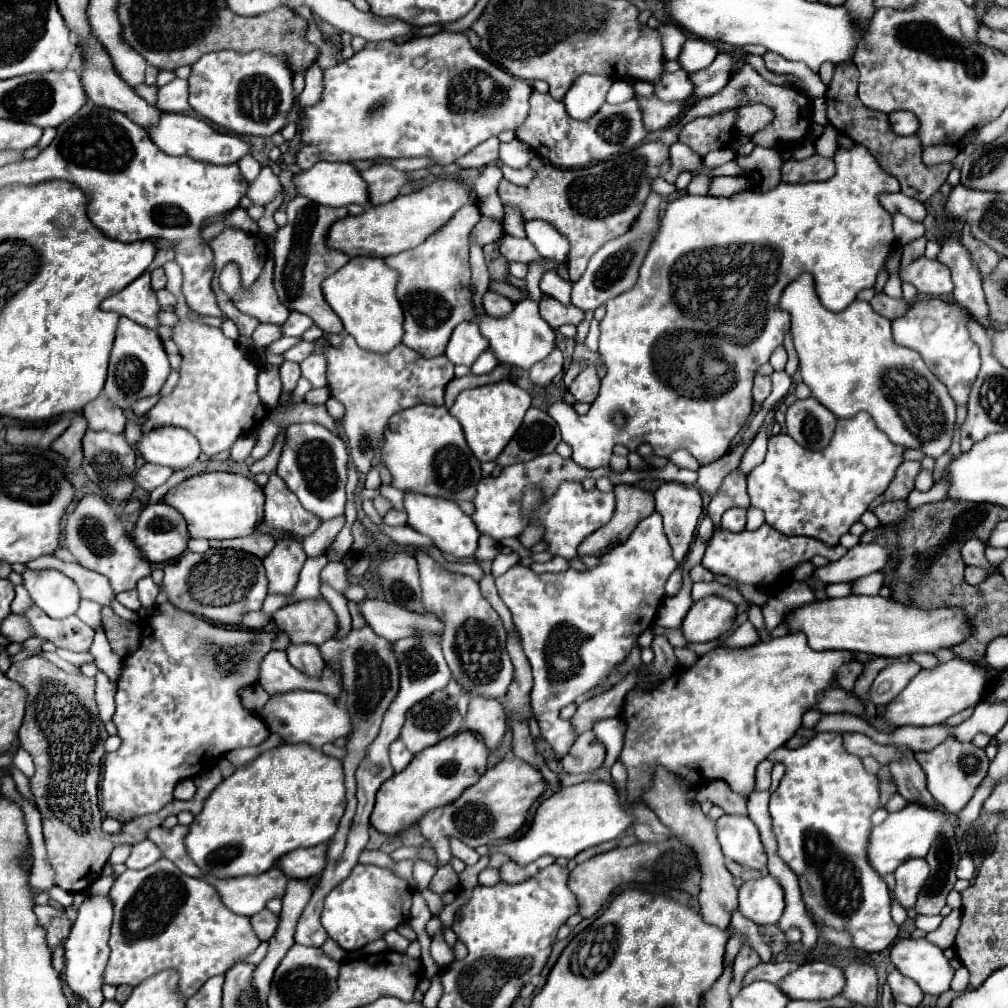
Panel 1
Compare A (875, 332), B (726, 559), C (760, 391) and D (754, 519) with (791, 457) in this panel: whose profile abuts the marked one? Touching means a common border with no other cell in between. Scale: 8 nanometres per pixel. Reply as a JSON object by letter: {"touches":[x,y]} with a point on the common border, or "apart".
{"A":{"touches":[876,425]},"B":{"touches":[801,536]},"C":"apart","D":{"touches":[761,510]}}

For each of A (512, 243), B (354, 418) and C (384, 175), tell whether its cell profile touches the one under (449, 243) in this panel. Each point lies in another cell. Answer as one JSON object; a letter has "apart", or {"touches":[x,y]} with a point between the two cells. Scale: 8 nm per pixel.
{"A":"apart","B":{"touches":[419,353]},"C":"apart"}

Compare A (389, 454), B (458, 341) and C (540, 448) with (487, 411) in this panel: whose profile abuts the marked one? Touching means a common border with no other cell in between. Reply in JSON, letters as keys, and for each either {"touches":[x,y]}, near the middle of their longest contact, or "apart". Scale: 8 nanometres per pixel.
{"A":{"touches":[464,436]},"B":"apart","C":{"touches":[514,434]}}

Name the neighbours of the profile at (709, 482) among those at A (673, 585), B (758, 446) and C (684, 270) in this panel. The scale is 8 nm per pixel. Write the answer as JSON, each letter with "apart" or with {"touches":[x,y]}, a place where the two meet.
{"A":"apart","B":{"touches":[744,452]},"C":{"touches":[718,458]}}

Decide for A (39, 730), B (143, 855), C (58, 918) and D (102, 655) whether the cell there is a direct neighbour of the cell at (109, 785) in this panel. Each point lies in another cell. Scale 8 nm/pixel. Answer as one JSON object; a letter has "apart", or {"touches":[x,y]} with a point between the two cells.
{"A":{"touches":[99,785]},"B":"apart","C":"apart","D":{"touches":[121,671]}}

